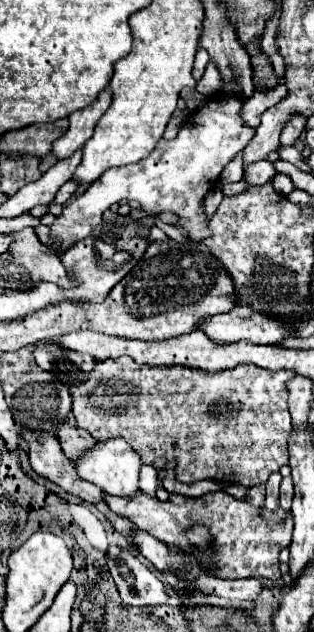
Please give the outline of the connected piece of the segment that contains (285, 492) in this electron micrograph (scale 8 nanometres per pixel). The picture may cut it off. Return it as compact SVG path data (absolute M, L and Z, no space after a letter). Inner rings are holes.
M284 478L284 480L282 480L282 486L280 486L280 508L284 508L286 512L290 512L292 496L294 496L292 478Z

